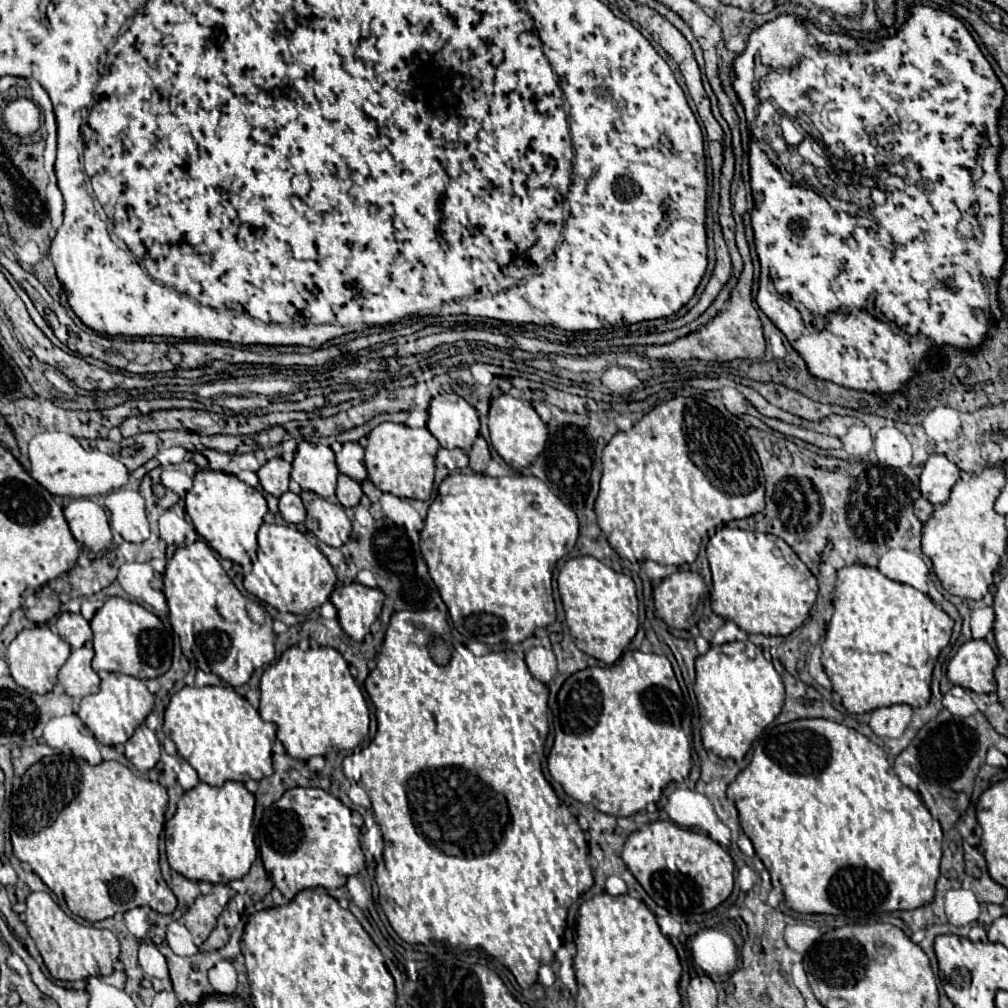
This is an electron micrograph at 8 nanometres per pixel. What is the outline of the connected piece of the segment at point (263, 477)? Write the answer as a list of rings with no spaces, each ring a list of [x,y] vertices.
[[[275,457],[267,461],[259,471],[259,481],[263,489],[275,497],[281,497],[283,493],[289,491],[289,481],[291,481],[291,463],[283,461],[281,457]]]

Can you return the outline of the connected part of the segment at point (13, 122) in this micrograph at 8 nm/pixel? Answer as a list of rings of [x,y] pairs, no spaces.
[[[15,99],[11,101],[5,111],[5,125],[11,133],[17,135],[31,135],[41,125],[41,111],[31,99]]]

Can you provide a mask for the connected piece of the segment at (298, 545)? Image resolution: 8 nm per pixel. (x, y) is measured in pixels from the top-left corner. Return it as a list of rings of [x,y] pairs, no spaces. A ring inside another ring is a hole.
[[[263,523],[257,533],[257,561],[251,571],[245,573],[245,589],[275,607],[281,613],[309,615],[313,609],[329,601],[335,587],[335,573],[327,557],[295,527],[295,525],[269,525]]]

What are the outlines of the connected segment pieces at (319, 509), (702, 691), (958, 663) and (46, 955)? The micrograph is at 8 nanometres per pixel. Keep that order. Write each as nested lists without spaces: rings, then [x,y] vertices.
[[[317,497],[309,505],[309,515],[317,519],[319,531],[317,539],[331,545],[331,547],[341,547],[349,535],[351,535],[351,519],[347,517],[345,509],[341,505],[335,505],[323,497]]]
[[[735,641],[711,647],[695,659],[695,697],[701,713],[701,737],[707,751],[721,759],[741,761],[757,735],[781,713],[785,691],[773,663],[751,641]]]
[[[983,639],[963,643],[947,667],[947,677],[953,685],[975,693],[993,693],[997,689],[995,671],[997,655]]]
[[[31,893],[27,897],[27,929],[33,937],[51,977],[63,981],[79,981],[93,975],[111,975],[119,959],[119,941],[107,929],[85,927],[61,911],[49,893]]]

